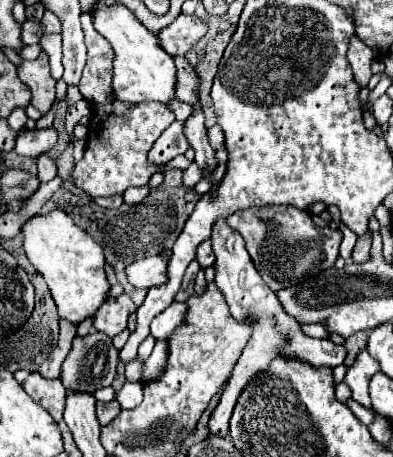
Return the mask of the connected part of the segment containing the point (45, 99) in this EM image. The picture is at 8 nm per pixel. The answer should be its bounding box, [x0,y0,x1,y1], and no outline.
[16,52,56,114]

